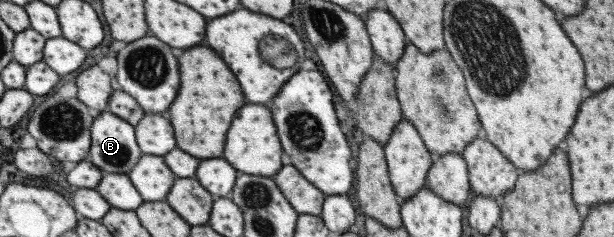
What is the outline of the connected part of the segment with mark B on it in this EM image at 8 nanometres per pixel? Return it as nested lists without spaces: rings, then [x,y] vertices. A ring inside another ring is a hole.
[[[107,111],[95,113],[90,125],[90,146],[86,155],[89,162],[102,173],[126,174],[141,154],[134,138],[134,126]]]

